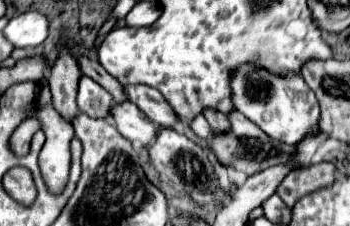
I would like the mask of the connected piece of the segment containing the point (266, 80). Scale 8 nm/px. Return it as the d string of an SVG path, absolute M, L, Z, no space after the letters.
M253 61L239 65L229 79L231 101L237 111L241 111L249 121L261 127L271 139L295 145L307 133L319 131L319 105L315 93L305 85L303 77L295 71L283 75L273 73Z

